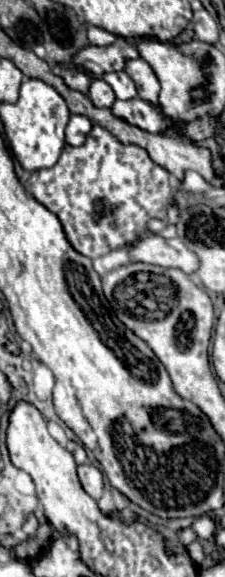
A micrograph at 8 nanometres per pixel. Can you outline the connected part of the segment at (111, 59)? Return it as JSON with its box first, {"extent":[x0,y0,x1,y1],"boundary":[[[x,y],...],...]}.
{"extent":[74,38,138,78],"boundary":[[[118,38],[114,44],[110,46],[86,46],[82,48],[76,58],[74,64],[82,66],[84,70],[88,70],[90,74],[94,74],[96,78],[102,76],[104,72],[120,72],[124,70],[126,62],[132,58],[138,58],[138,50],[136,46],[132,46],[128,40]]]}

